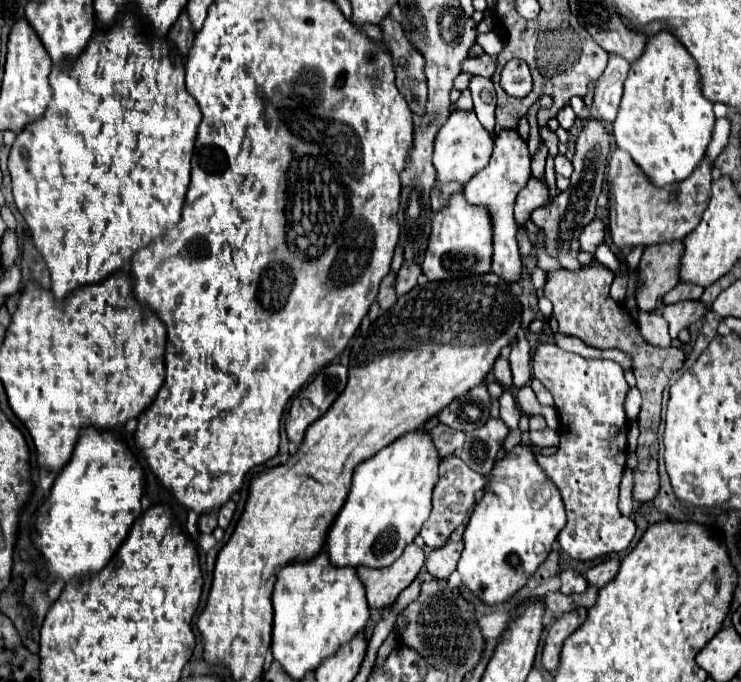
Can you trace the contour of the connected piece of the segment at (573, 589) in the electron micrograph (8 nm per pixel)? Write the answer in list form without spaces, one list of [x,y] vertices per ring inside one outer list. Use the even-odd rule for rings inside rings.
[[[564,569],[560,573],[560,581],[562,581],[562,587],[560,591],[566,593],[566,595],[572,595],[572,593],[584,593],[588,589],[588,581],[584,579],[582,573],[574,571],[574,569]]]

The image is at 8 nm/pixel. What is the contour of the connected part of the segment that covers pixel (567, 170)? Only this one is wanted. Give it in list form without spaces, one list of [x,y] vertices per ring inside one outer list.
[[[556,155],[556,159],[554,159],[554,169],[556,169],[556,173],[562,173],[564,177],[570,177],[572,175],[572,163],[570,163],[570,159],[566,157],[566,155]]]

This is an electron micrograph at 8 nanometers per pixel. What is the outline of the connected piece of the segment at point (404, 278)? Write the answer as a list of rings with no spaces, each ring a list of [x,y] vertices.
[[[404,263],[398,271],[398,283],[396,283],[396,293],[404,295],[406,291],[410,291],[416,285],[418,275],[422,273],[420,263]]]

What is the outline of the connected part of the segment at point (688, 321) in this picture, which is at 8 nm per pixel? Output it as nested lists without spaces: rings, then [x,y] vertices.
[[[684,301],[684,303],[674,303],[674,305],[666,305],[662,315],[664,319],[670,323],[670,337],[676,339],[676,335],[690,327],[692,323],[696,323],[698,319],[704,317],[704,313],[710,307],[702,301]]]

